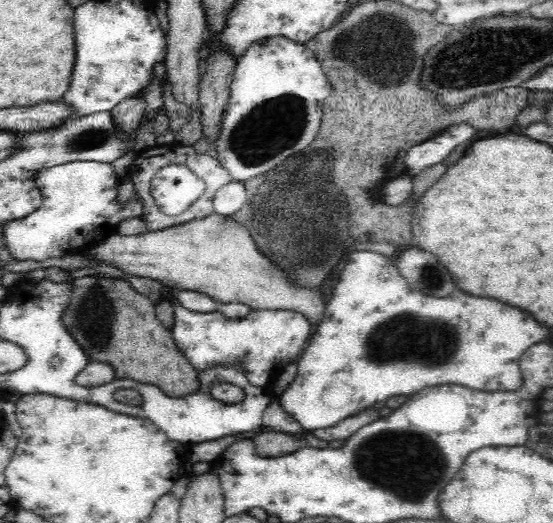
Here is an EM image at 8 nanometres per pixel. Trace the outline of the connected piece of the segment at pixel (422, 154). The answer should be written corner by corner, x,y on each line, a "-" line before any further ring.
457,123
457,125
451,125
447,133
433,137
427,143
411,147
405,155
405,167
407,167
405,173
409,177
417,177
421,171
437,163
443,163
457,145
473,139
475,131
477,129
473,129
469,123

